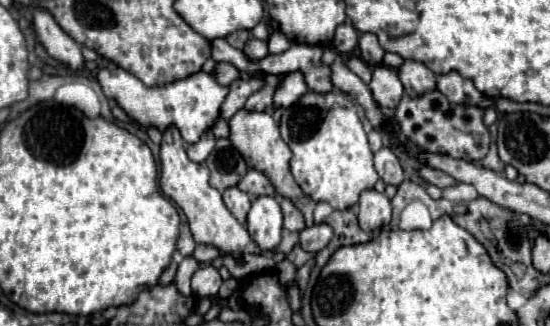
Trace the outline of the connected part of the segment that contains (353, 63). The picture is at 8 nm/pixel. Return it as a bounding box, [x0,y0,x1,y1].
[347,56,371,84]

